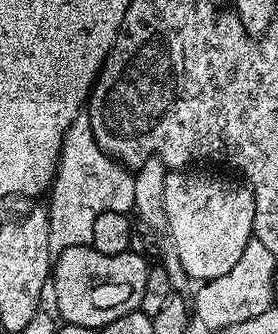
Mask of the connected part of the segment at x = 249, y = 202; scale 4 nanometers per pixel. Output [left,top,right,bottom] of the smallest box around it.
[164,171,254,282]

